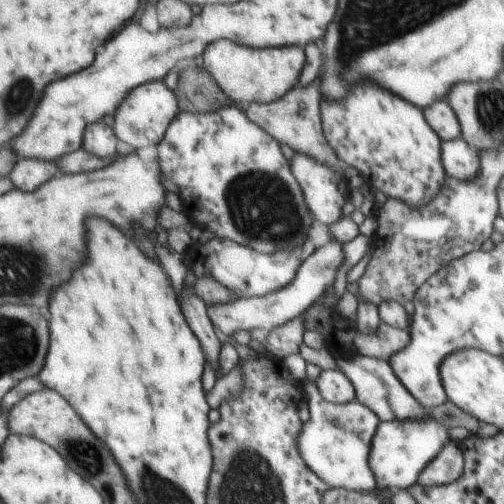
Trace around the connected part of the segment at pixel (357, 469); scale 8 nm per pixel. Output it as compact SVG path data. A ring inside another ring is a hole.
M309 378L304 385L309 397L310 417L303 424L303 434L299 436L299 450L302 451L307 466L311 466L311 470L317 472L319 478L323 478L333 489L375 491L378 479L374 472L369 470L367 454L381 420L369 407L362 406L356 400L341 405L328 402L321 395L316 382Z

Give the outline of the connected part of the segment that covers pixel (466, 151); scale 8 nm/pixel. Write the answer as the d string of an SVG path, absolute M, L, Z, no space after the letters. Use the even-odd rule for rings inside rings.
M461 136L442 142L442 162L446 176L461 182L473 180L479 172L479 156L475 148L465 144Z

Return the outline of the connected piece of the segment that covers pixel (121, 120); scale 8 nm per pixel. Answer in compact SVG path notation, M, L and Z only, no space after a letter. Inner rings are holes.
M162 80L138 86L129 93L123 105L119 106L119 110L115 110L113 130L117 138L133 150L151 148L151 146L157 148L163 142L163 138L166 138L172 122L178 116L179 104L180 100L175 90L170 90Z

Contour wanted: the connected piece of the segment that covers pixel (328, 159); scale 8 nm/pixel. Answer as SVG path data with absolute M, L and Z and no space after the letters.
M319 76L307 86L296 86L285 97L272 103L252 102L249 110L246 110L247 117L252 119L257 126L261 126L269 135L273 136L279 144L285 144L293 150L294 154L307 154L311 158L317 158L319 162L335 168L342 172L345 168L337 158L335 150L327 141L322 124L322 111L320 106L322 88L322 76Z

